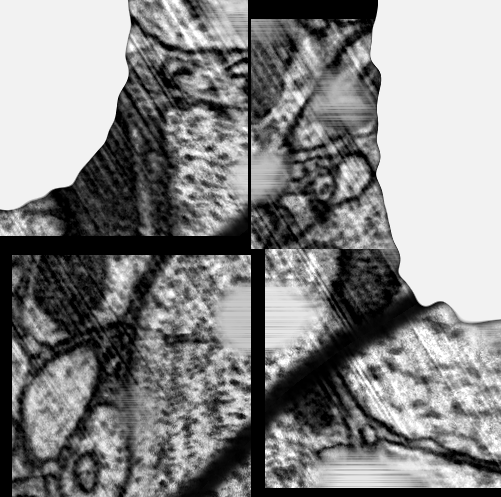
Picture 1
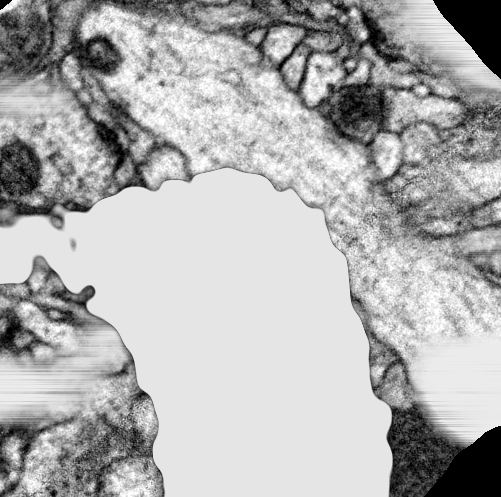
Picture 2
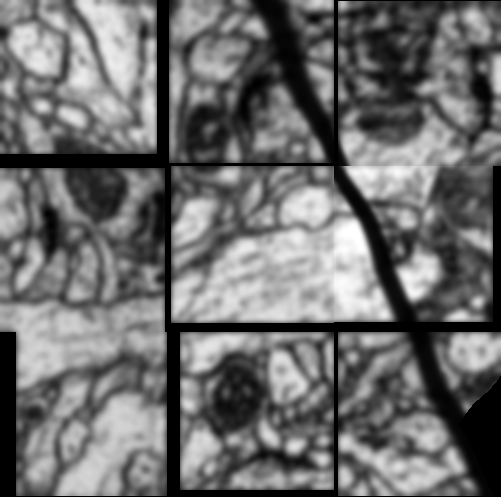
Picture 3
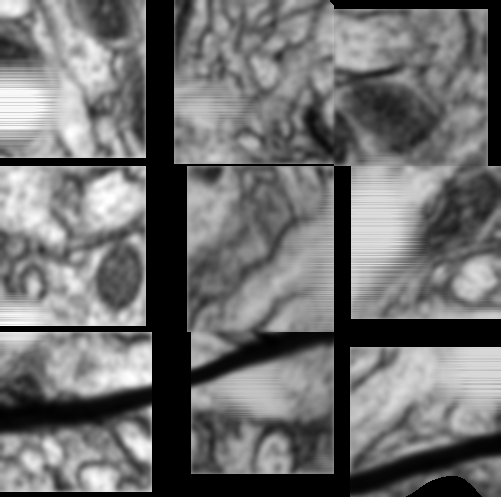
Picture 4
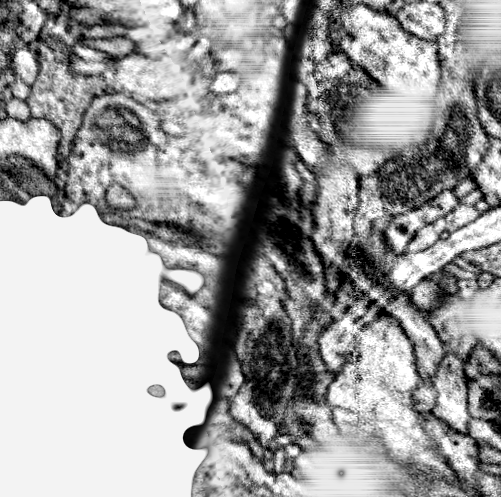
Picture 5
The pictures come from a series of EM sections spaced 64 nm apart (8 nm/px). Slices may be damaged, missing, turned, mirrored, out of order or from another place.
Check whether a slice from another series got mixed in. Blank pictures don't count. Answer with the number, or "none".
1

